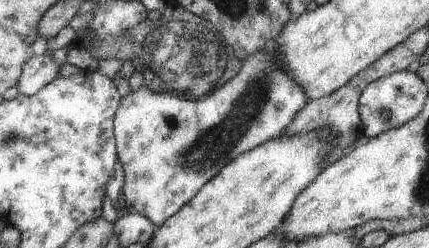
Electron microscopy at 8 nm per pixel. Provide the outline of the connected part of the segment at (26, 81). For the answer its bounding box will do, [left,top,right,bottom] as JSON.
[17,53,60,96]

